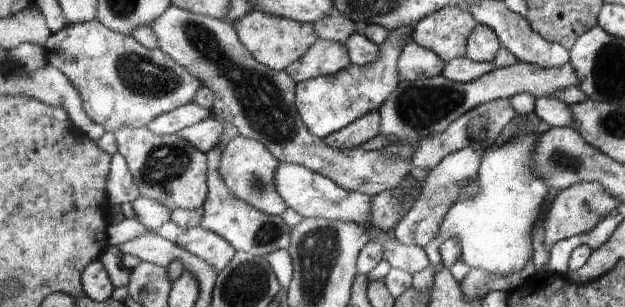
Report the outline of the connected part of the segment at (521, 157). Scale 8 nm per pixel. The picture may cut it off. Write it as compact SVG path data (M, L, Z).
M523 128L515 138L491 148L483 155L477 195L457 202L446 213L438 235L423 248L431 265L442 263L438 247L451 238L460 241L463 252L461 259L471 269L509 277L523 271L533 261L534 227L551 188L535 171L535 156L540 141L541 137L539 139L532 128Z

